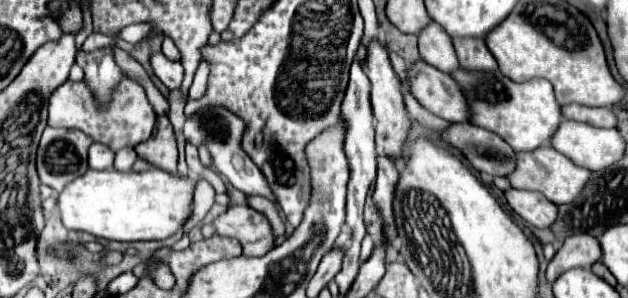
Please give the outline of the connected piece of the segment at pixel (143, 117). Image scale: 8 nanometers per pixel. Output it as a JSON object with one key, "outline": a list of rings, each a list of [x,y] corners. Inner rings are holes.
{"outline":[[[125,78],[119,84],[119,88],[113,94],[113,102],[111,106],[107,106],[107,110],[95,108],[93,96],[87,90],[85,82],[67,80],[49,98],[49,124],[59,128],[79,128],[95,142],[107,144],[113,152],[119,152],[119,148],[127,148],[127,146],[135,148],[139,142],[151,136],[155,124],[155,112],[145,96],[145,90],[129,78]]]}

